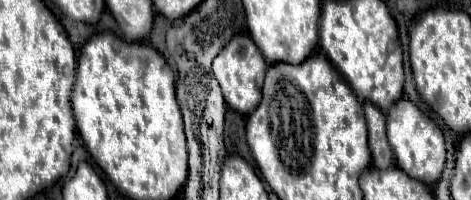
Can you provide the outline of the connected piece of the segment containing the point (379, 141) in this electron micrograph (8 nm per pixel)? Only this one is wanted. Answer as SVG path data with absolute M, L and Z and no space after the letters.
M366 104L364 114L368 122L368 144L372 152L372 164L376 164L376 168L388 168L388 164L394 164L394 156L386 138L386 116L374 104Z

